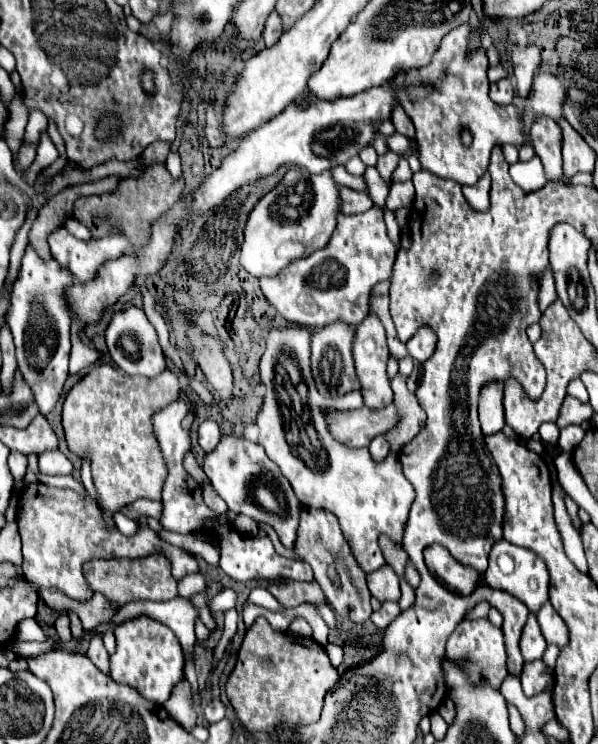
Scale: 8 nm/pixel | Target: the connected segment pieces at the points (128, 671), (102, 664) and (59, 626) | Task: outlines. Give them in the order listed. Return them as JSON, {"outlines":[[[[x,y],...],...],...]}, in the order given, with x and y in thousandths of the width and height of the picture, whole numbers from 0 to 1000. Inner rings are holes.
{"outlines":[[[[231,828],[194,841],[194,876],[184,879],[184,906],[194,917],[214,917],[234,927],[234,933],[261,946],[284,937],[288,925],[308,911],[308,880],[291,849],[247,831]]],[[[157,855],[157,858],[151,860],[151,876],[147,876],[147,882],[151,882],[151,887],[154,887],[174,906],[181,906],[181,876],[177,876],[177,871],[174,871],[167,855]]],[[[110,823],[97,825],[97,831],[90,836],[90,844],[94,844],[94,849],[97,849],[97,855],[100,855],[104,863],[114,863],[120,858],[120,852],[117,852],[117,833],[114,833]]]]}

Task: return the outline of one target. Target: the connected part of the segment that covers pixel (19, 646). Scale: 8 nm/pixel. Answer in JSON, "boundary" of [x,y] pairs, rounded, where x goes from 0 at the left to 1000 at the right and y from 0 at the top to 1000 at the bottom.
{"boundary":[[[77,858],[74,863],[37,863],[37,860],[27,860],[23,868],[13,868],[17,876],[30,879],[30,882],[57,882],[57,879],[74,879],[74,876],[84,876],[94,871],[94,860],[90,858]]]}

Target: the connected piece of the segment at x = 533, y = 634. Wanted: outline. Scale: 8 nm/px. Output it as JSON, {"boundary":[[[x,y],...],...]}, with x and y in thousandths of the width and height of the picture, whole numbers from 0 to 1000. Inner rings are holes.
{"boundary":[[[886,825],[883,828],[883,836],[873,847],[873,858],[870,858],[870,876],[873,876],[873,884],[880,890],[890,890],[890,887],[900,887],[906,884],[913,874],[913,860],[910,855],[903,852],[903,841],[896,836],[896,828]]]}

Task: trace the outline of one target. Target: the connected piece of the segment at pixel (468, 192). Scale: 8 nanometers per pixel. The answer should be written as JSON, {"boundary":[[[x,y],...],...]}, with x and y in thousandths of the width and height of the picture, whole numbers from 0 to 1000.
{"boundary":[[[816,231],[809,234],[789,250],[773,250],[773,259],[793,282],[799,285],[816,282],[819,280],[819,234]]]}

